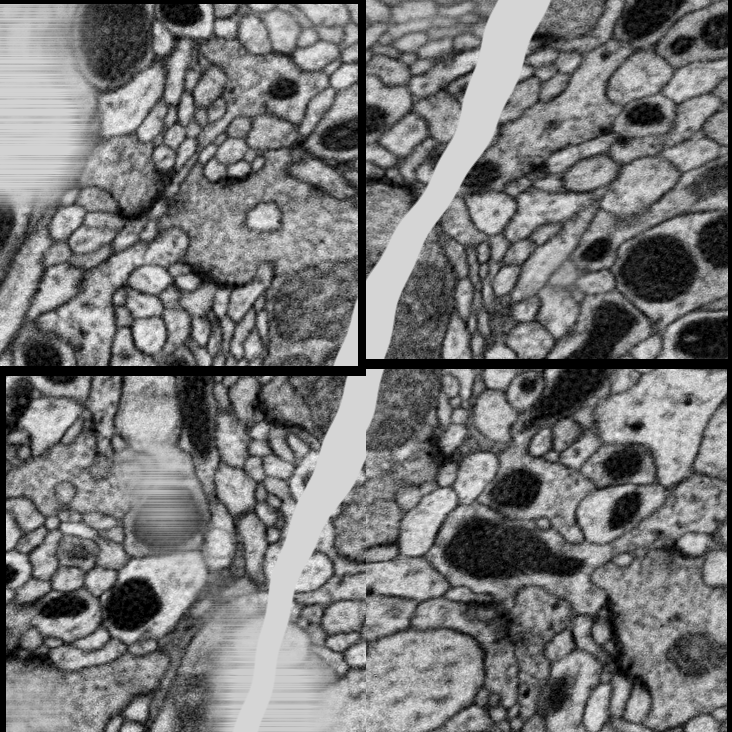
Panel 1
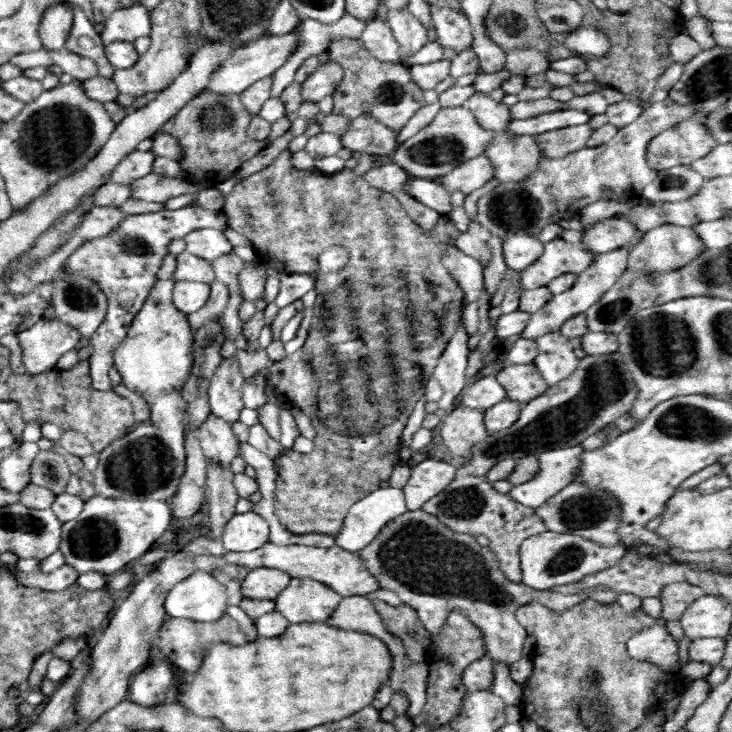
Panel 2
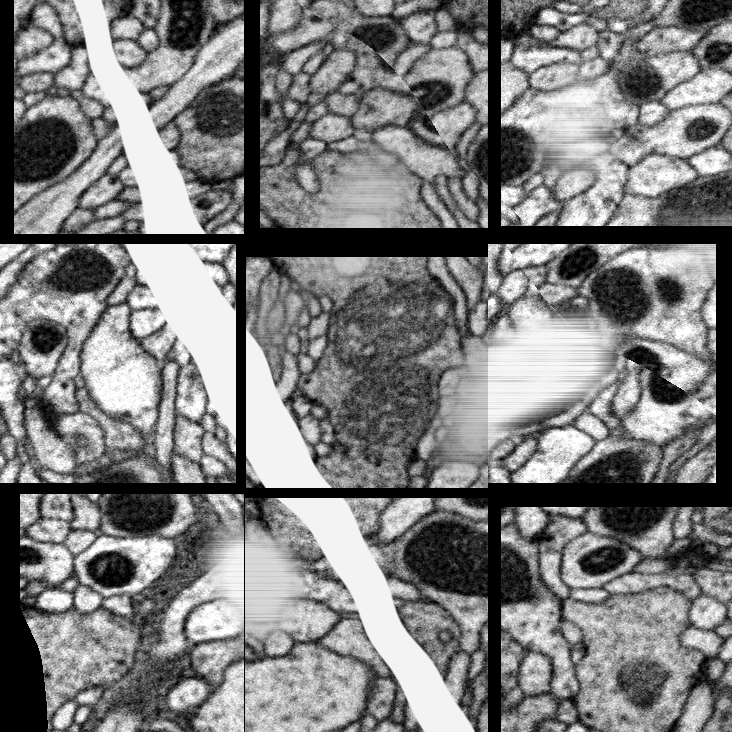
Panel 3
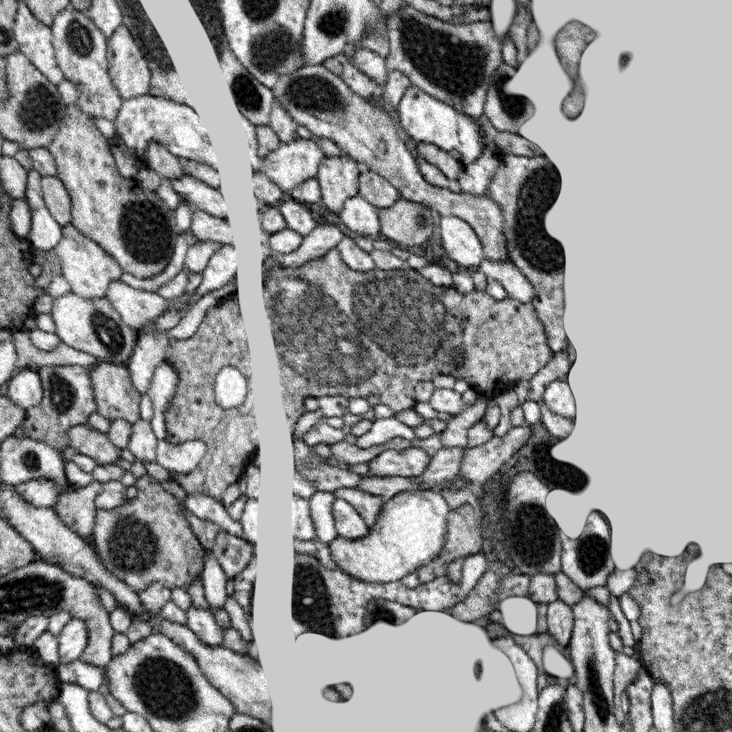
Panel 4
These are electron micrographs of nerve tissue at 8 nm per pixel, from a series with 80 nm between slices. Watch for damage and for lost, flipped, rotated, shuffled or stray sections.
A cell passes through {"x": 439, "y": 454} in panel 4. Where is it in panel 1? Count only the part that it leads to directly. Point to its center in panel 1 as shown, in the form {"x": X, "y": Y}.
{"x": 235, "y": 488}

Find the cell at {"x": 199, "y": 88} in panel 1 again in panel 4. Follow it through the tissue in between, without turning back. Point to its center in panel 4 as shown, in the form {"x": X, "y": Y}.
{"x": 99, "y": 446}

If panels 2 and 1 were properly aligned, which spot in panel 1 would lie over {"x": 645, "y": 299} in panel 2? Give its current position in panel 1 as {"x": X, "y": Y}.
{"x": 630, "y": 230}

